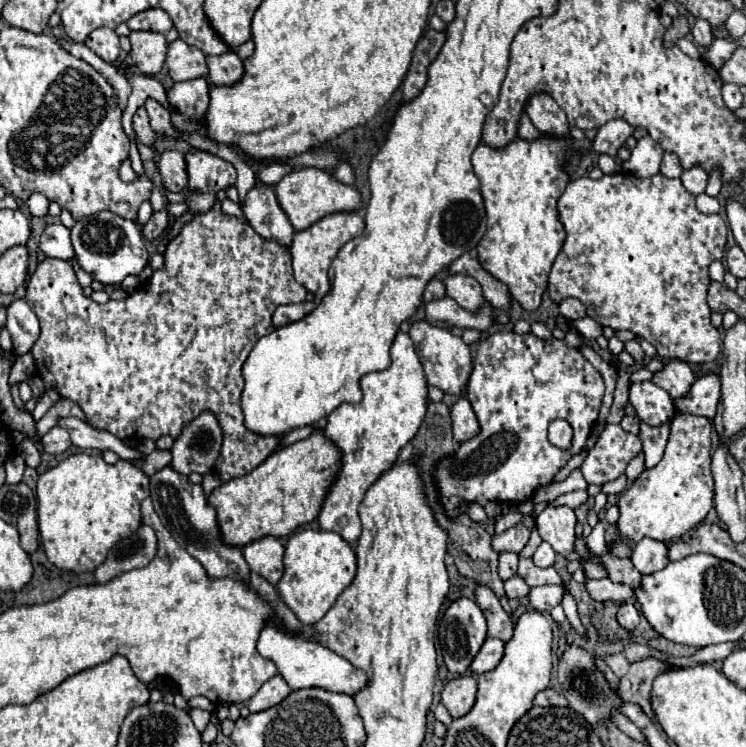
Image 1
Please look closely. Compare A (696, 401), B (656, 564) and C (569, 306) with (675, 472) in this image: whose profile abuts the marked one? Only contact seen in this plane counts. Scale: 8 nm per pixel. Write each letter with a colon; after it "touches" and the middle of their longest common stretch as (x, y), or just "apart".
A: touches (697, 415)
B: touches (652, 538)
C: apart

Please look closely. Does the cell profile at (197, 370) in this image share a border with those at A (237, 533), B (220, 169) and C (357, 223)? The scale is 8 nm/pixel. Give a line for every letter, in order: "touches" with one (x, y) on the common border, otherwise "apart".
A: touches (253, 468)
B: touches (206, 211)
C: touches (292, 271)

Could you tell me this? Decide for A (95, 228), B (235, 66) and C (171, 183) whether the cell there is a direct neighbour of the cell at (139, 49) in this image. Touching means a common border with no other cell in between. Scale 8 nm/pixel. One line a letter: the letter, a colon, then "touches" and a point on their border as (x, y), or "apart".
A: apart
B: apart
C: apart

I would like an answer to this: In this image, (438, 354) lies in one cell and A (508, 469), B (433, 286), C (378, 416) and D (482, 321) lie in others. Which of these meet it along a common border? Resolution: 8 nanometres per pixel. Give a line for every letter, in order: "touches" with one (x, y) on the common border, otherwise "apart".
A: touches (469, 374)
B: apart
C: touches (418, 358)
D: touches (436, 325)

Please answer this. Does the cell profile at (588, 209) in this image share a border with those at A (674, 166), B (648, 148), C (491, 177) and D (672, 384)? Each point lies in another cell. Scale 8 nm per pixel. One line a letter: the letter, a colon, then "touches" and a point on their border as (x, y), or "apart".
A: touches (668, 177)
B: touches (637, 176)
C: touches (564, 233)
D: touches (680, 360)

